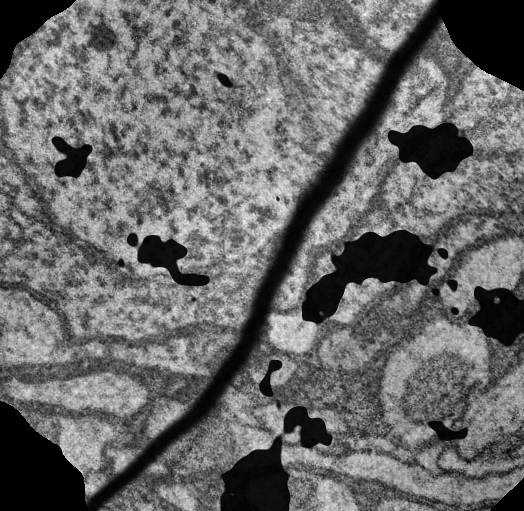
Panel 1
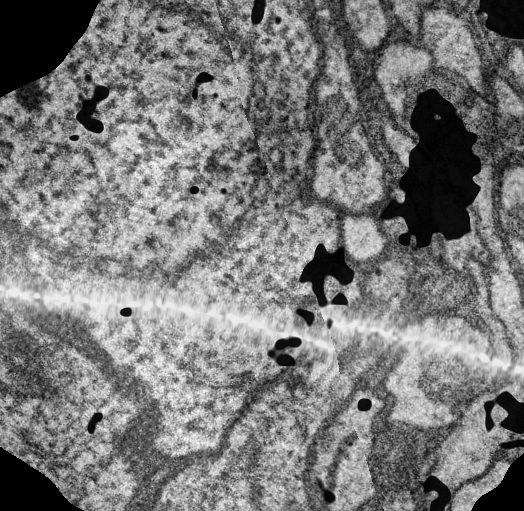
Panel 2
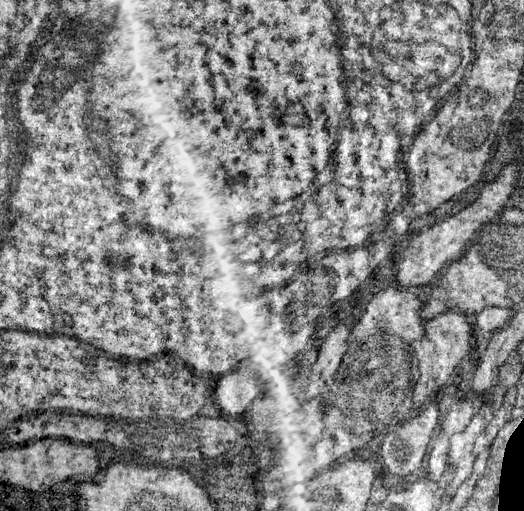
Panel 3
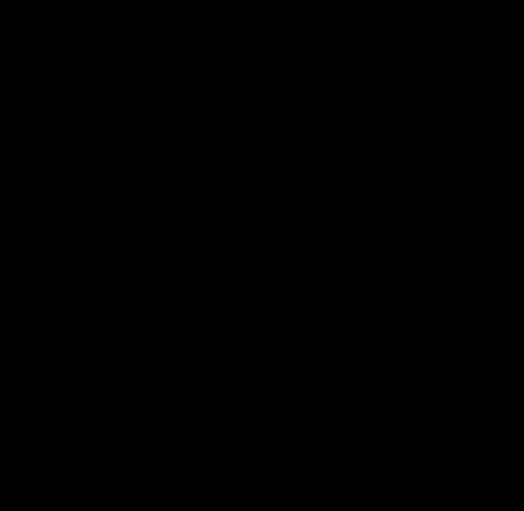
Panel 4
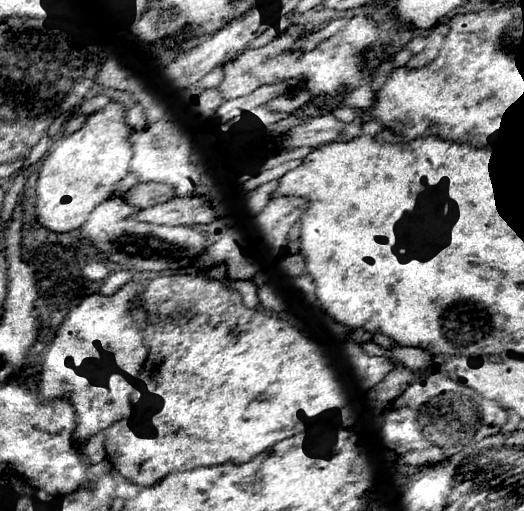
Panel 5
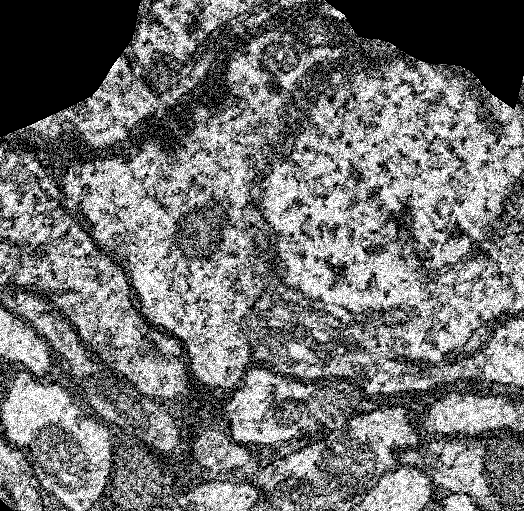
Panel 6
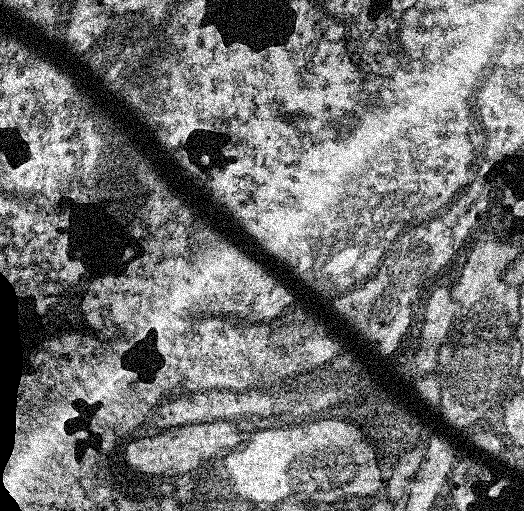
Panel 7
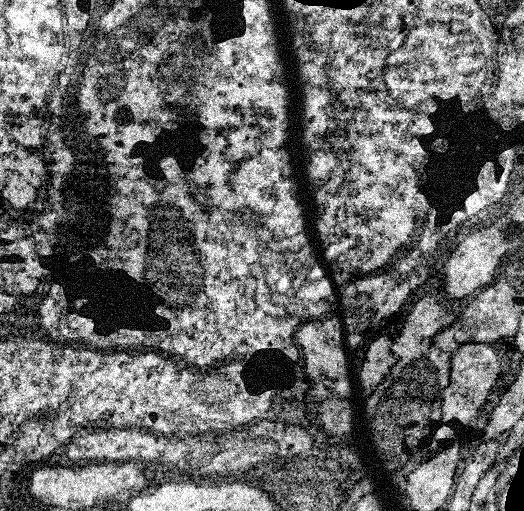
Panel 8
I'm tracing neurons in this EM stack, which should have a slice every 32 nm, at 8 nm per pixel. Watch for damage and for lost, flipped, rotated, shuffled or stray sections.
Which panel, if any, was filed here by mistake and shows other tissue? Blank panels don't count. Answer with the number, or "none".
5

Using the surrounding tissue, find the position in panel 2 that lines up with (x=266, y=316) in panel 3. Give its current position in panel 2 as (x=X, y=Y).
(x=334, y=175)

